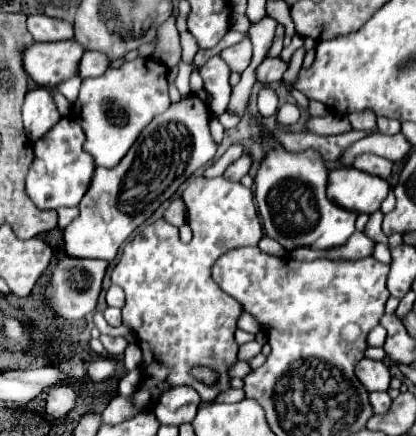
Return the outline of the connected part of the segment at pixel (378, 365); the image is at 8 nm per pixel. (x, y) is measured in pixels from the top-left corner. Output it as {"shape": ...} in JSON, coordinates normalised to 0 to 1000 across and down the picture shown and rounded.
{"shape":[[[868,823],[853,837],[853,860],[877,883],[882,897],[930,897],[935,892],[940,865],[935,865],[935,846],[925,842],[921,828]]]}

